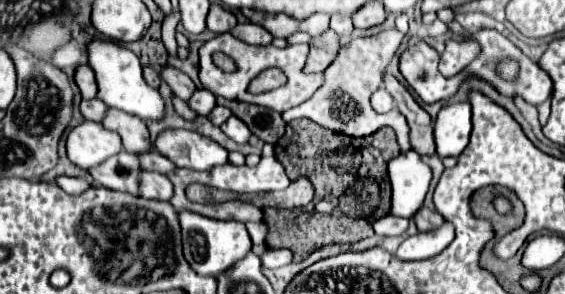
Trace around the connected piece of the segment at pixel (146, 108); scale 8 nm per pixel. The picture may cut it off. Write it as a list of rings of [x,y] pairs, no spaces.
[[[94,38],[86,44],[86,54],[88,54],[88,66],[94,70],[96,84],[98,84],[96,96],[108,108],[116,108],[116,110],[134,114],[142,120],[160,120],[164,116],[164,100],[158,90],[152,90],[144,82],[140,60],[134,52],[130,52],[128,48],[112,42],[112,40]]]

